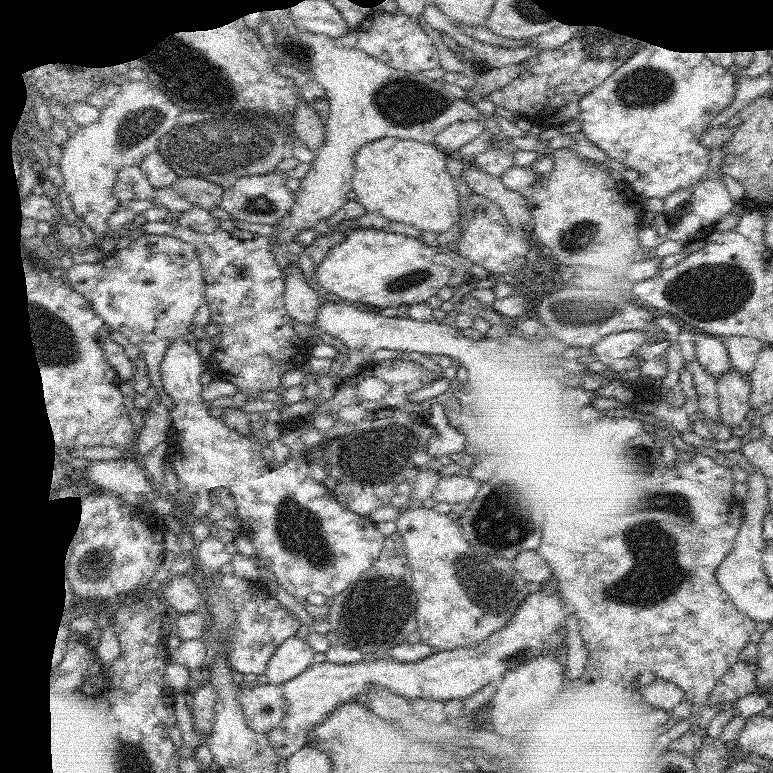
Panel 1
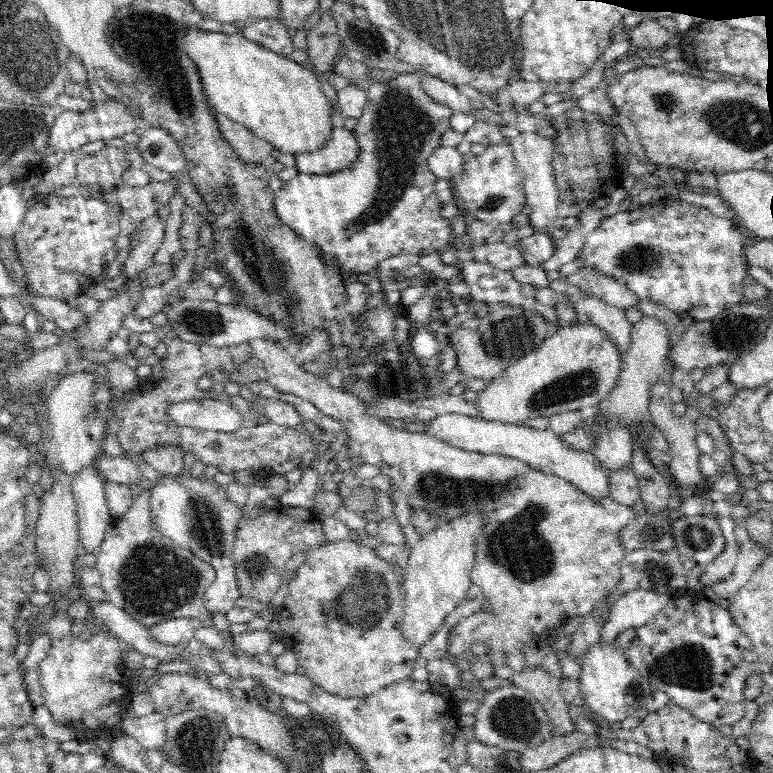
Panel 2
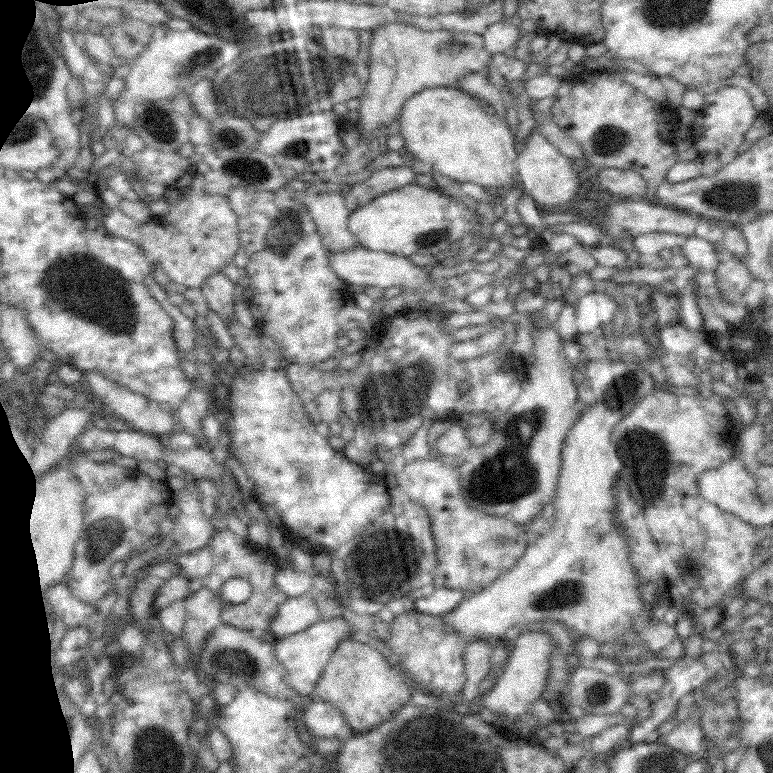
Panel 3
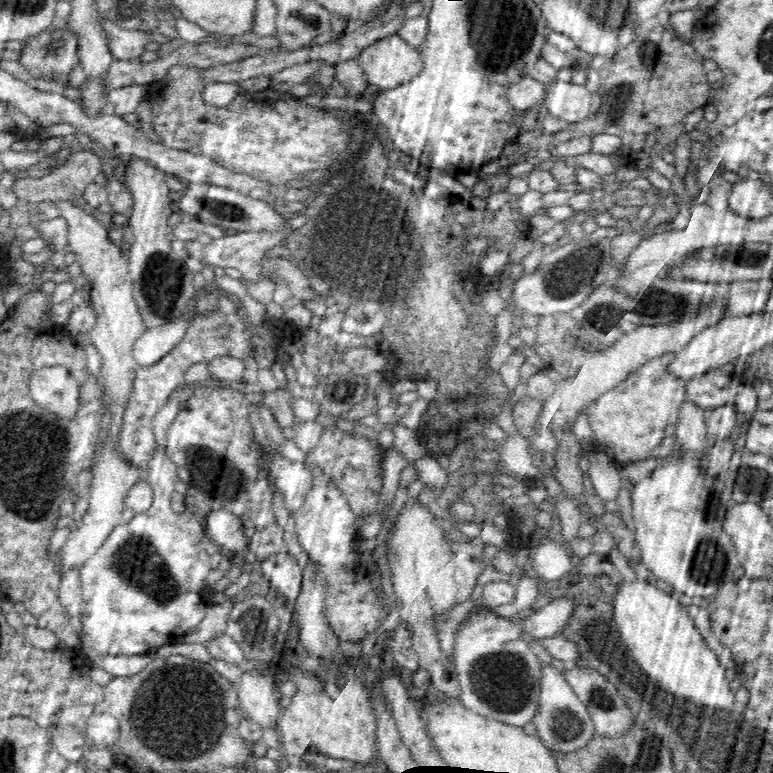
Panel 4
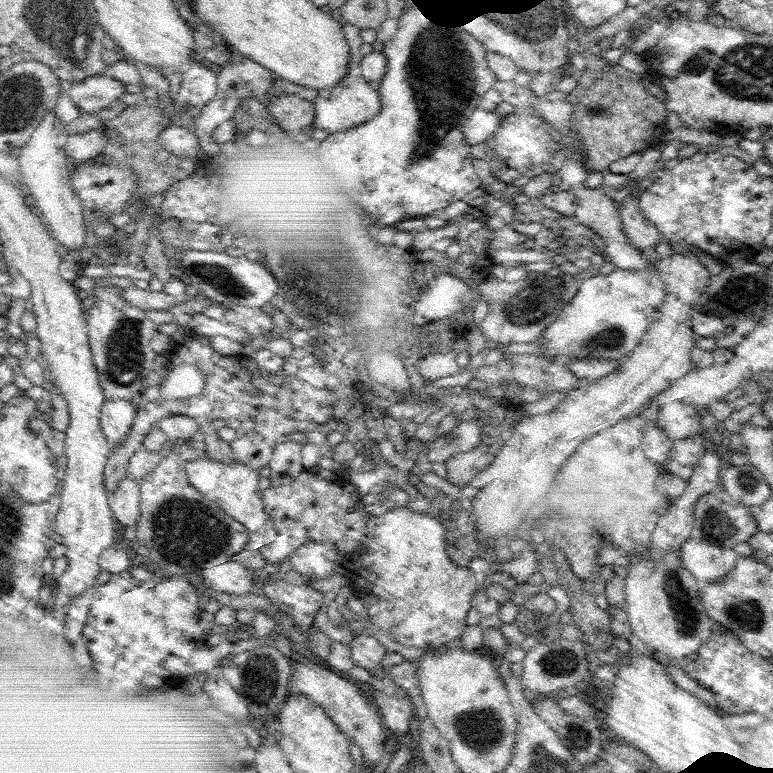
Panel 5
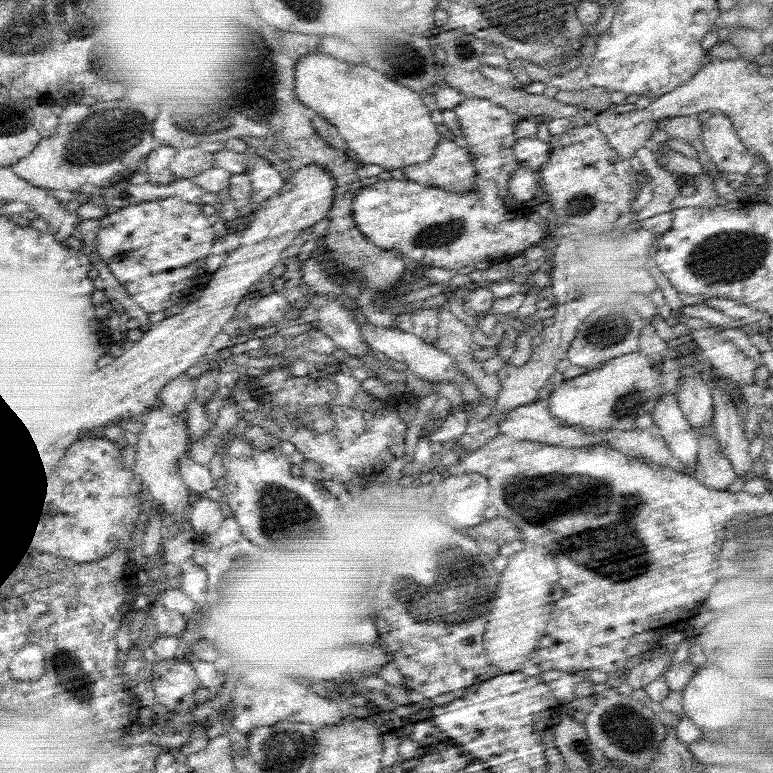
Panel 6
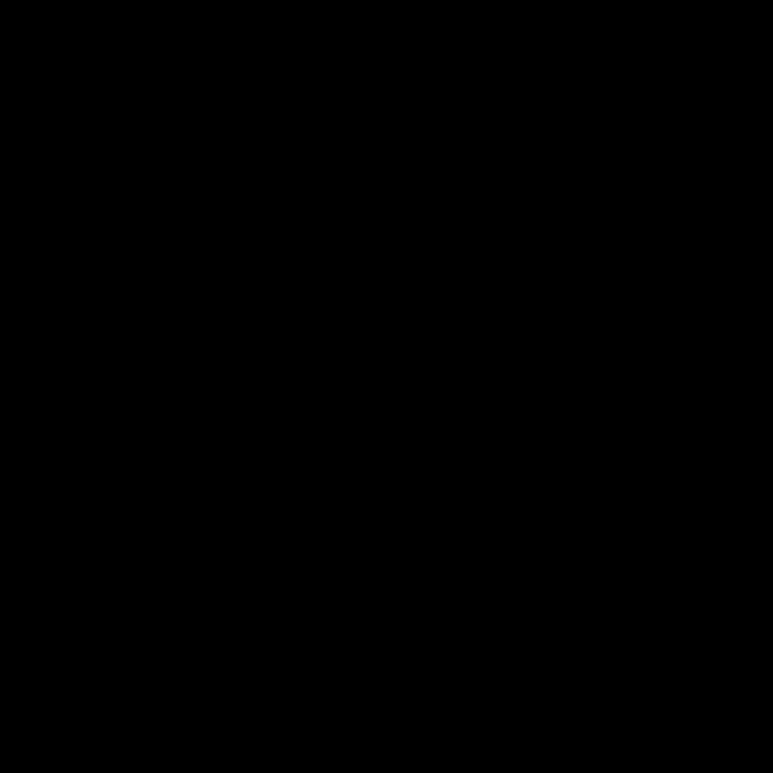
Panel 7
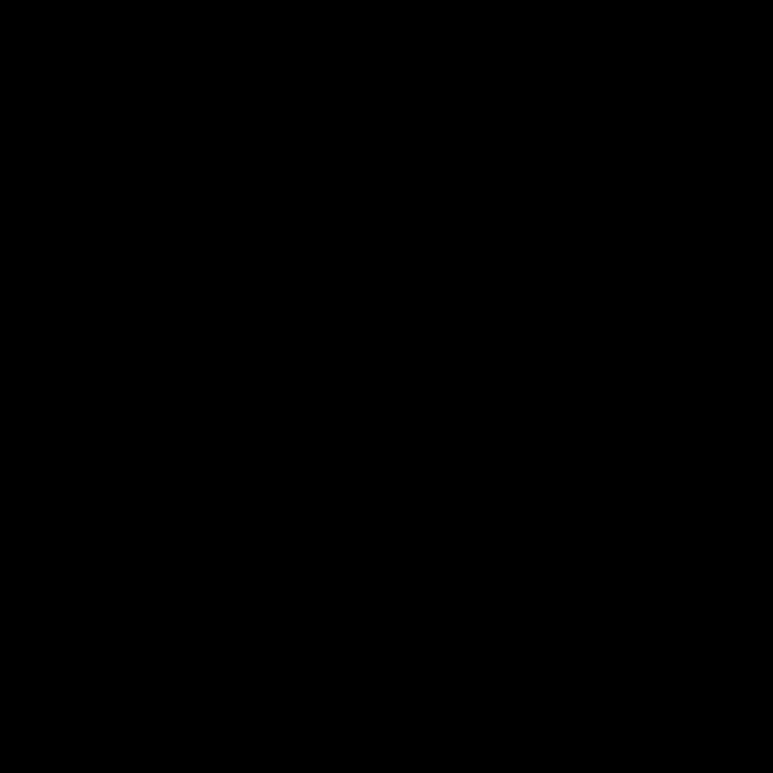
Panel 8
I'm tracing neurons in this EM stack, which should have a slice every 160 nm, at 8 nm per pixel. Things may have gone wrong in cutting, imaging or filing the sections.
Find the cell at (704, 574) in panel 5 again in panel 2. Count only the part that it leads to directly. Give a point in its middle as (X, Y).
(633, 610)

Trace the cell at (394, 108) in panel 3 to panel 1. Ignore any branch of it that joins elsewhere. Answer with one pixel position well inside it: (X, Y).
(369, 103)

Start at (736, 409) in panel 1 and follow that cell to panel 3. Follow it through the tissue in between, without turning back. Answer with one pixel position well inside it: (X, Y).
(733, 276)

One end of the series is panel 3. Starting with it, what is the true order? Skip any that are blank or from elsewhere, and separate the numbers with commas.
3, 1, 6, 2, 5, 4

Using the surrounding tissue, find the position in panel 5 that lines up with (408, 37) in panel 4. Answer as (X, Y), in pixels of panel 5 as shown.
(352, 79)

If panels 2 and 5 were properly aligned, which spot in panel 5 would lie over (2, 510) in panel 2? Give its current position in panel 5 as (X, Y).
(39, 468)

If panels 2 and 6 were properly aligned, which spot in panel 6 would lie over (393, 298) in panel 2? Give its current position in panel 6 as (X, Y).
(479, 296)

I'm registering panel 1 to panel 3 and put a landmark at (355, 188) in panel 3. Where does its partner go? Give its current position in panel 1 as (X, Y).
(317, 245)

